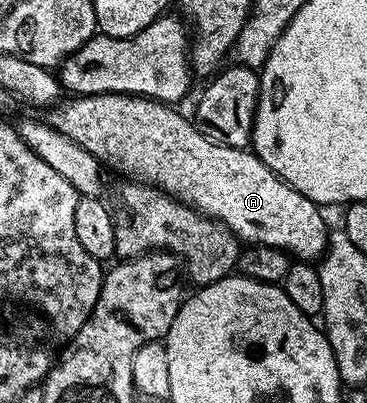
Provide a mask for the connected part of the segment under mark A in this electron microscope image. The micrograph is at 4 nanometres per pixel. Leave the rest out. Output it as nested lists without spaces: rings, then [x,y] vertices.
[[[98,93],[97,95],[71,95],[66,99],[60,100],[58,103],[50,106],[49,115],[46,114],[45,120],[47,124],[53,126],[57,131],[61,131],[61,135],[65,135],[73,143],[77,143],[81,147],[85,147],[85,151],[89,151],[89,155],[93,155],[104,166],[116,169],[122,176],[127,179],[138,179],[140,182],[154,185],[160,193],[168,193],[169,196],[175,197],[179,201],[183,201],[191,209],[196,209],[198,213],[204,213],[207,217],[212,217],[215,221],[223,222],[223,225],[229,227],[229,231],[233,231],[240,242],[247,245],[268,245],[269,247],[277,247],[291,254],[292,258],[298,259],[303,263],[315,263],[322,258],[327,252],[327,243],[329,240],[329,228],[323,222],[320,206],[315,205],[309,199],[305,199],[305,195],[301,195],[301,191],[297,191],[293,187],[289,187],[289,183],[282,181],[278,175],[269,167],[265,167],[265,163],[250,148],[238,149],[237,147],[229,147],[228,145],[218,145],[216,141],[205,136],[194,124],[190,116],[182,117],[178,113],[178,108],[172,107],[170,104],[162,101],[154,101],[152,97],[136,97],[133,93]]]

